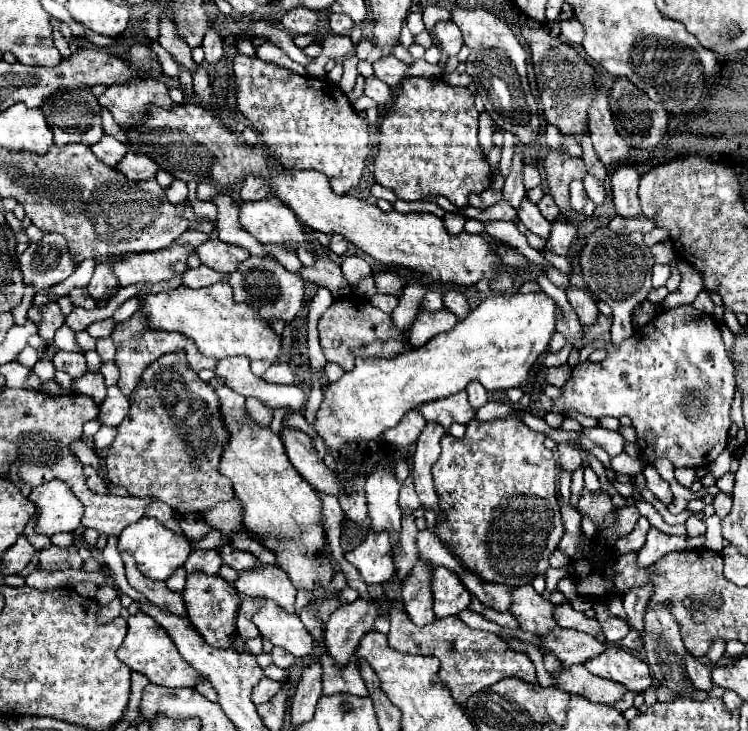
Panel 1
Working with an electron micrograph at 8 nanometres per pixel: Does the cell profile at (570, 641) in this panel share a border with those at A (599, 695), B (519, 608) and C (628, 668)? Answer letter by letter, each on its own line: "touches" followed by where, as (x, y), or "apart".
A: touches (574, 664)
B: touches (549, 631)
C: touches (595, 655)

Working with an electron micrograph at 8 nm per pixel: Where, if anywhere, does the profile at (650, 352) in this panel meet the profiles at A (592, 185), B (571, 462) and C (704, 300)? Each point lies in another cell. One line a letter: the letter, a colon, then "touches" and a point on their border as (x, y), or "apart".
A: apart
B: apart
C: touches (701, 310)

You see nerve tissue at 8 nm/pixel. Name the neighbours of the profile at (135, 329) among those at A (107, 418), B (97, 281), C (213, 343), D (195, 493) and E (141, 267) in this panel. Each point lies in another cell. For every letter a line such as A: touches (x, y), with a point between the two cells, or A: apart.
A: touches (121, 391)
B: apart
C: touches (177, 332)
D: touches (158, 358)
E: apart

